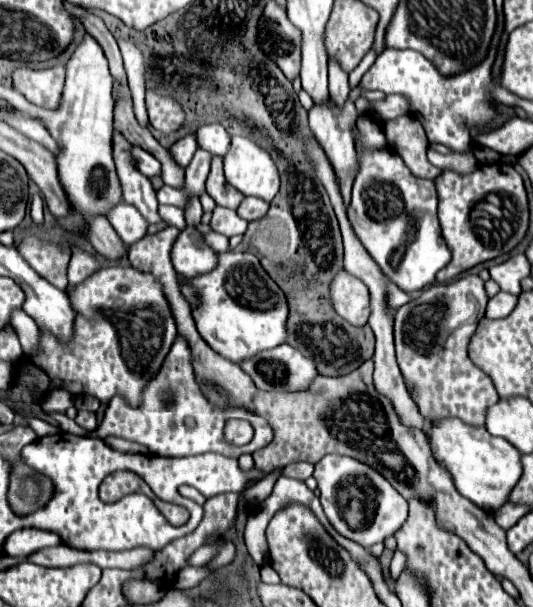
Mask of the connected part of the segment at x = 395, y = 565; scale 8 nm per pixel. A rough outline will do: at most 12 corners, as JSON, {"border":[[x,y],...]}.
{"border":[[396,549],[390,565],[395,582],[402,573],[406,555]]}

